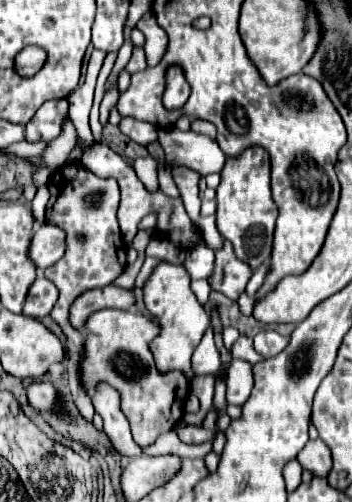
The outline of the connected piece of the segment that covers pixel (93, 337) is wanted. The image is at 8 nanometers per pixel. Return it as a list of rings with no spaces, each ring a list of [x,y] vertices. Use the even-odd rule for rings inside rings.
[[[103,309],[101,313],[93,313],[83,327],[85,341],[83,353],[79,361],[81,371],[81,385],[87,391],[93,391],[99,383],[109,383],[121,395],[121,411],[125,413],[133,439],[145,447],[157,439],[159,433],[171,431],[173,425],[183,415],[183,401],[187,397],[187,381],[179,371],[161,375],[155,369],[153,355],[149,351],[149,343],[153,337],[159,335],[159,325],[133,311],[117,311],[117,309]],[[181,383],[181,397],[179,397],[179,411],[173,417],[173,403],[177,395],[177,387]]]

